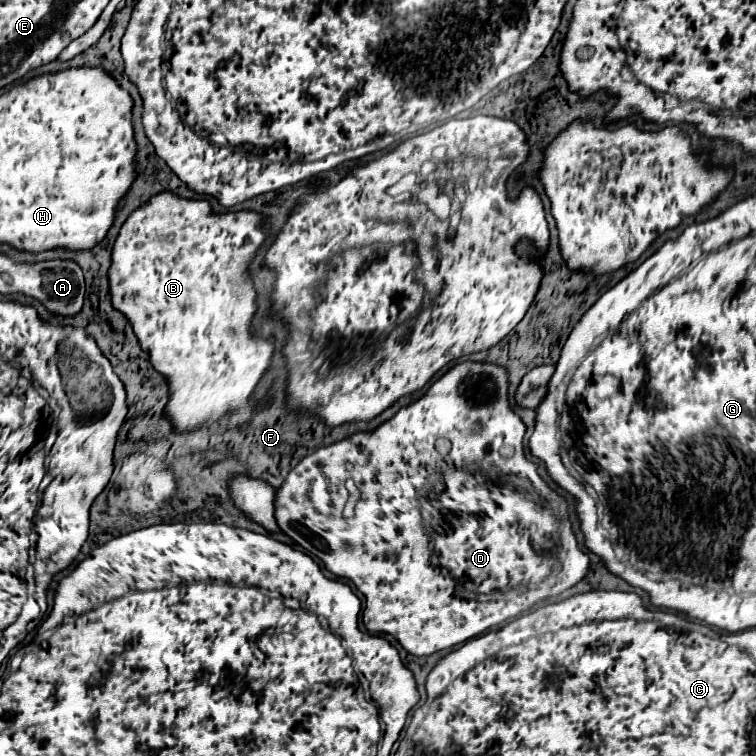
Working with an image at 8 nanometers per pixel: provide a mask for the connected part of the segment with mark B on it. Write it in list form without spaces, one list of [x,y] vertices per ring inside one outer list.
[[[160,193],[152,197],[148,205],[132,211],[118,233],[108,273],[112,303],[128,315],[156,371],[168,377],[170,401],[166,405],[166,417],[180,431],[192,429],[198,423],[214,423],[224,413],[230,413],[230,427],[244,425],[254,417],[256,407],[248,403],[248,397],[275,354],[272,341],[250,337],[256,293],[246,283],[244,271],[262,241],[264,233],[256,213],[240,211],[212,215],[208,201],[180,199],[172,193]]]

